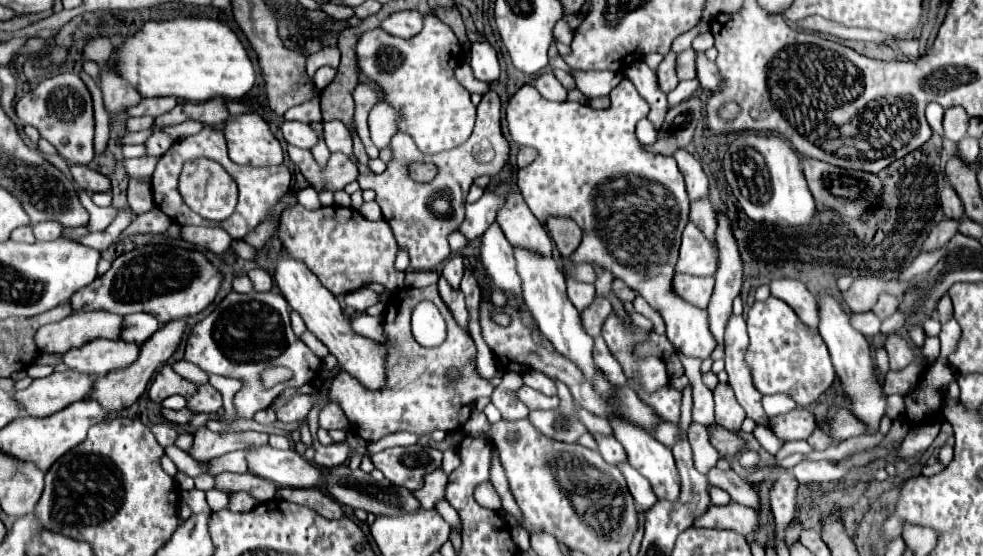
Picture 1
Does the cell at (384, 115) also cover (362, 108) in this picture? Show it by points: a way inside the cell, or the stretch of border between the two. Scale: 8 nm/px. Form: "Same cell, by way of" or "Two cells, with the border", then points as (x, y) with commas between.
Two cells, with the border (380, 151), (371, 140), (370, 130), (368, 127), (368, 115), (371, 111), (371, 108), (373, 108), (373, 106), (381, 99)

